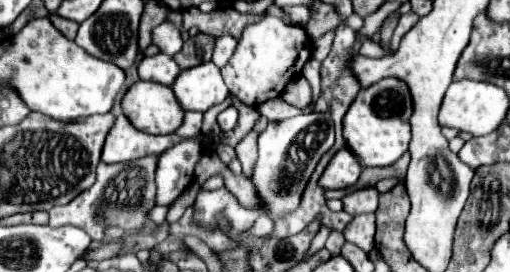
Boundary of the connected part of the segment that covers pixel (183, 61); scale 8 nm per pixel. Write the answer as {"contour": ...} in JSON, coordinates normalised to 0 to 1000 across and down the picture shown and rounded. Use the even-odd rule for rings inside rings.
{"contour":[[[386,121],[382,136],[371,136],[355,180],[355,202],[347,195],[339,217],[347,224],[347,239],[355,254],[371,254],[382,239],[394,239],[402,224],[414,224],[414,195],[418,195],[418,165],[422,165],[422,136],[402,129],[402,121]]]}

